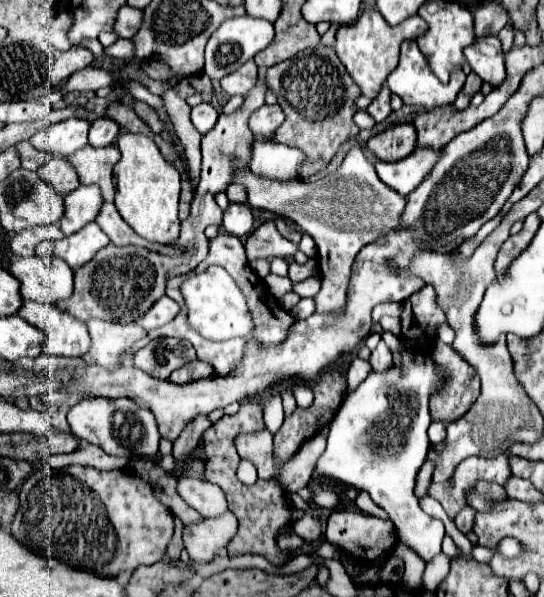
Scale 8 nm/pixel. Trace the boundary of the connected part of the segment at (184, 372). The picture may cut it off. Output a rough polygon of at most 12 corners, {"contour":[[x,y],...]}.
{"contour":[[193,360],[175,370],[169,380],[187,384],[211,376],[215,370],[205,360]]}

